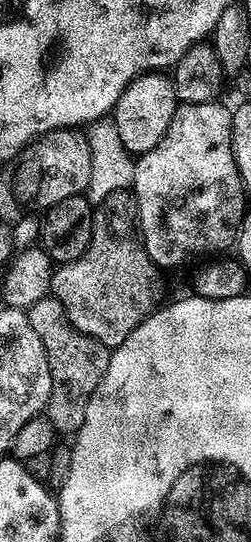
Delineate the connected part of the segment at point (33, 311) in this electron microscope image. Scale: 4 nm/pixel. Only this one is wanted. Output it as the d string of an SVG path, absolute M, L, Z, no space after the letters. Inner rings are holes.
M46 296L38 299L26 310L30 319L30 327L38 331L38 339L46 347L46 355L50 363L52 375L52 394L48 400L46 416L50 423L54 423L57 434L75 435L80 432L82 423L86 419L86 407L98 387L102 383L102 377L106 375L109 346L98 343L90 335L78 331L74 323L66 315L62 303L54 296Z

